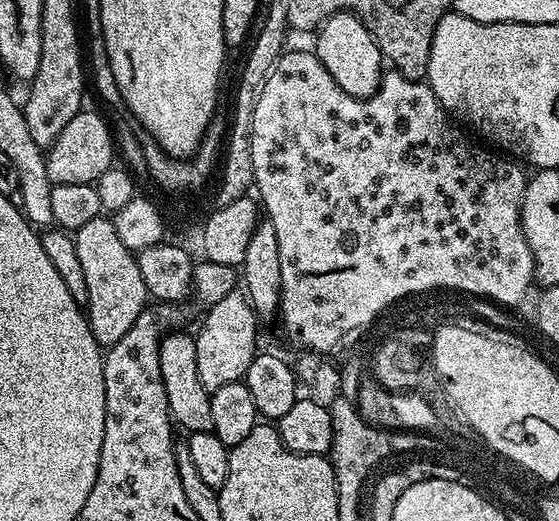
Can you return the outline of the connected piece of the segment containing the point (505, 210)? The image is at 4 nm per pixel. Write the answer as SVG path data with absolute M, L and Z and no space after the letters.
M285 51L280 61L273 66L272 73L259 90L252 115L254 188L255 191L260 191L259 199L267 220L274 222L274 230L278 230L278 258L282 258L278 320L284 323L284 332L297 344L297 349L308 349L319 354L328 354L339 349L336 347L343 336L350 335L355 328L367 329L377 309L396 299L396 296L413 290L445 288L456 294L491 300L493 304L501 306L513 306L512 304L523 302L528 287L533 287L536 275L536 259L532 256L520 225L520 207L526 175L516 165L519 163L515 159L499 151L487 152L486 149L471 144L455 126L457 127L427 82L411 80L395 70L385 71L381 75L380 85L373 96L369 96L367 100L359 100L346 94L346 90L342 90L342 86L338 86L338 82L330 78L330 70L322 66L315 51Z

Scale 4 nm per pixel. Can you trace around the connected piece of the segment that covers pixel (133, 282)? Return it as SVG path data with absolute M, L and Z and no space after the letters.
M101 214L86 222L86 226L82 226L74 234L74 239L78 250L78 262L82 262L82 274L86 274L88 325L101 346L114 345L118 338L122 338L122 334L126 334L126 330L130 330L130 326L134 326L134 322L138 322L138 314L142 314L149 303L146 282L142 282L142 270L138 266L133 249L128 248L126 242L122 242L122 238L118 238L116 225L107 215Z

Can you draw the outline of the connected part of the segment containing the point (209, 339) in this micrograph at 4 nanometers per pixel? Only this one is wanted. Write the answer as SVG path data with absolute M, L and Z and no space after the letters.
M241 291L226 295L207 309L207 316L195 333L195 353L198 361L198 378L211 394L227 384L241 383L250 370L250 362L258 354L256 348L256 324L258 317Z

